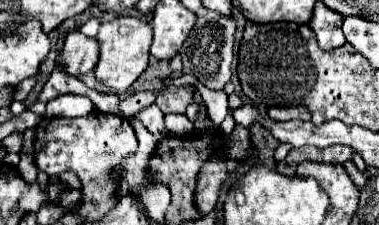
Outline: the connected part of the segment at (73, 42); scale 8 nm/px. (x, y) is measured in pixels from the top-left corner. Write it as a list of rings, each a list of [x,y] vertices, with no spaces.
[[[79,30],[69,32],[63,42],[59,64],[71,76],[93,70],[93,66],[97,64],[97,40],[87,38]]]

